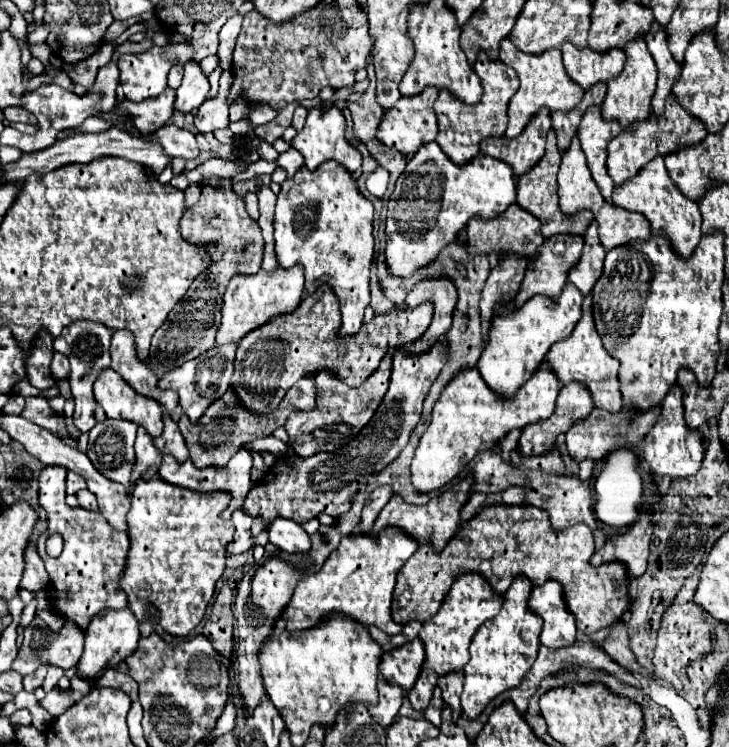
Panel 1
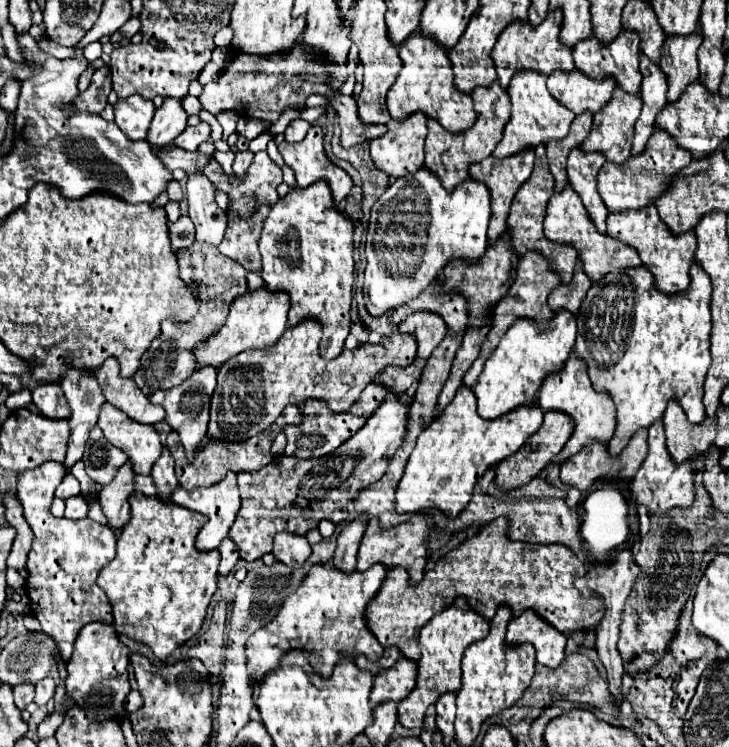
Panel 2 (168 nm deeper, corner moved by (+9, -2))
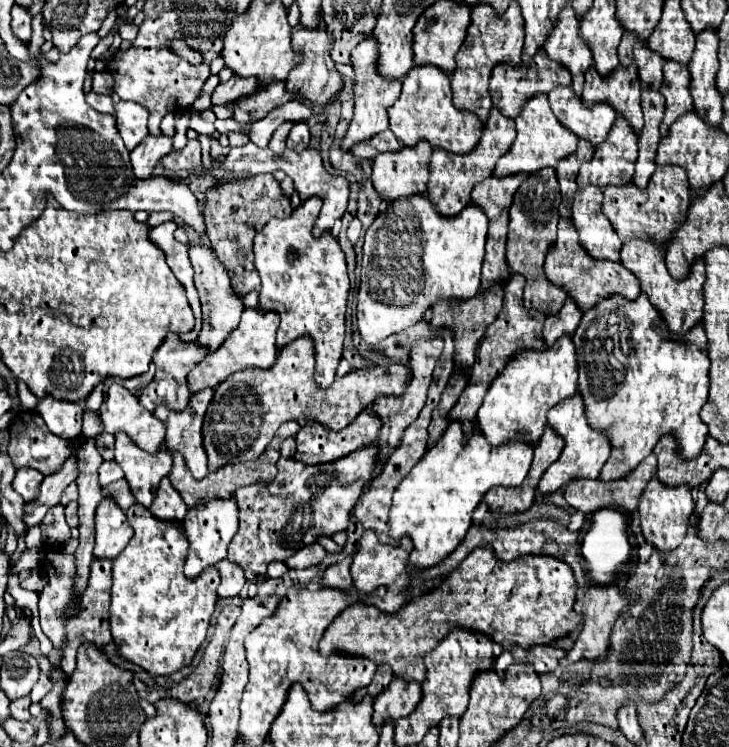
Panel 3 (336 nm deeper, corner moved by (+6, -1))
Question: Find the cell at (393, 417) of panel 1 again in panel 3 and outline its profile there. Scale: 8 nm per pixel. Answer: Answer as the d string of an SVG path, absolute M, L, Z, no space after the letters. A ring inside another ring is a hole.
M377 443L323 465L303 465L297 459L281 457L273 481L257 481L237 489L239 531L229 545L229 561L237 561L249 575L265 575L271 561L285 561L301 545L311 545L323 535L331 537L337 531L345 531L351 521L351 509L373 479L377 457Z

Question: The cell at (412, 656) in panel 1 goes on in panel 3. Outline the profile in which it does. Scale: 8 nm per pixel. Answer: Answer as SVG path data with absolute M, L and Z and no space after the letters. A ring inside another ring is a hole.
M395 677L391 685L375 697L373 723L383 725L387 719L407 717L421 701L421 685L417 681L405 681Z

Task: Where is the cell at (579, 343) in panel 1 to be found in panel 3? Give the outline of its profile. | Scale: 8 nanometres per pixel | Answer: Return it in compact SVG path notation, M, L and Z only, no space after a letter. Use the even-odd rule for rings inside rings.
M575 393L573 397L557 403L553 409L549 409L547 419L549 419L551 429L555 429L565 439L565 449L563 449L561 457L541 477L541 483L537 487L537 499L543 493L553 493L557 489L563 489L567 485L567 481L573 477L599 477L599 471L611 453L611 443L609 443L607 435L601 429L593 429L589 425L581 393Z

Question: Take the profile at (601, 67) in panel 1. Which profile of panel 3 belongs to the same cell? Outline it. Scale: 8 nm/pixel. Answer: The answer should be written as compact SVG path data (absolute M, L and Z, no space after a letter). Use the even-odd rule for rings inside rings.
M555 85L549 93L549 103L557 119L577 133L577 137L591 141L593 145L599 145L605 141L613 121L615 111L607 103L595 103L587 105L571 85Z

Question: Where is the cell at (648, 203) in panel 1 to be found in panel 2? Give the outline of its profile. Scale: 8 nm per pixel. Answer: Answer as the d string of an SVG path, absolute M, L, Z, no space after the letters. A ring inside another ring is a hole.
M648 206L642 210L628 210L620 214L608 214L608 234L620 242L626 242L626 246L638 250L638 256L642 258L642 266L646 266L654 276L654 286L666 294L684 292L690 286L690 266L694 262L696 254L696 236L690 230L688 234L674 236L664 222L658 218L656 206Z

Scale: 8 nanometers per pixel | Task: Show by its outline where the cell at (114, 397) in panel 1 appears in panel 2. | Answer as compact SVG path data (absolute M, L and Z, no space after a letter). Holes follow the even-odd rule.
M108 402L100 410L98 426L102 428L106 440L128 456L134 474L150 474L154 462L162 454L162 444L154 426L132 422L122 410L110 406Z

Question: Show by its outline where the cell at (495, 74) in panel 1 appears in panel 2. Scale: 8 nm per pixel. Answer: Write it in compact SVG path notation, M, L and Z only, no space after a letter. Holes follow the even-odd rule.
M494 82L490 88L478 88L474 90L474 108L478 114L476 124L462 132L462 134L452 134L444 130L436 120L428 120L428 138L426 138L426 168L436 174L446 190L454 190L454 186L462 184L468 178L468 168L470 164L482 162L488 158L494 150L494 146L502 138L502 130L506 122L510 120L510 98L508 92Z

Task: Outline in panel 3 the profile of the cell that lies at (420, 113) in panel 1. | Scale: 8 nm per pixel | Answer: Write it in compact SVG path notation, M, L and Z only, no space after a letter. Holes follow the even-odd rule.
M419 141L413 147L379 153L373 159L373 185L383 199L409 197L427 189L429 179L429 141Z

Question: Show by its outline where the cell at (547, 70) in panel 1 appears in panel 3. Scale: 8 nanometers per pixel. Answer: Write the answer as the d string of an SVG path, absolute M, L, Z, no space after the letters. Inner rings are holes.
M537 93L523 103L521 113L515 117L517 123L517 139L513 141L511 149L497 161L495 175L513 175L513 173L535 173L543 167L555 167L561 157L567 157L577 149L577 135L561 125L561 121L553 115L549 107L549 99L545 93Z

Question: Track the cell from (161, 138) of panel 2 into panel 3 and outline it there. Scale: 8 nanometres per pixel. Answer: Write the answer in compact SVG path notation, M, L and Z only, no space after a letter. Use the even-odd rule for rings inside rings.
M159 133L159 135L147 135L141 145L137 145L131 151L131 165L135 177L149 177L159 163L163 155L167 155L173 149L173 137Z

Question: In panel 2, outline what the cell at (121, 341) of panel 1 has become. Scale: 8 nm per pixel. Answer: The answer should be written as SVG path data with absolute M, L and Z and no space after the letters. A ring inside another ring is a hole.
M108 358L96 372L98 384L102 394L106 396L106 402L122 410L128 418L142 424L158 424L164 420L166 412L162 406L156 406L150 402L148 396L142 394L142 390L130 380L120 376L120 366L116 358Z

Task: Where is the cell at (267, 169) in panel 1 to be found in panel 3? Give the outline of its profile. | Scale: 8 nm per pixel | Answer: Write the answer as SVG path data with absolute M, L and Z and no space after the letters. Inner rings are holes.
M197 243L189 249L189 259L191 259L191 265L195 269L195 287L199 291L201 303L203 303L203 329L201 329L197 339L201 345L207 345L209 351L213 351L213 349L217 349L217 345L221 345L221 341L225 341L225 337L237 325L237 321L241 317L243 303L241 303L241 299L233 297L233 293L229 293L231 281L229 281L225 267L217 259L215 249L211 249L205 243Z

